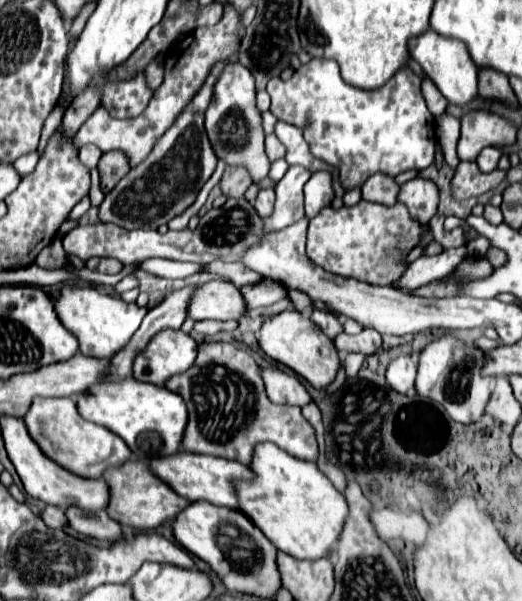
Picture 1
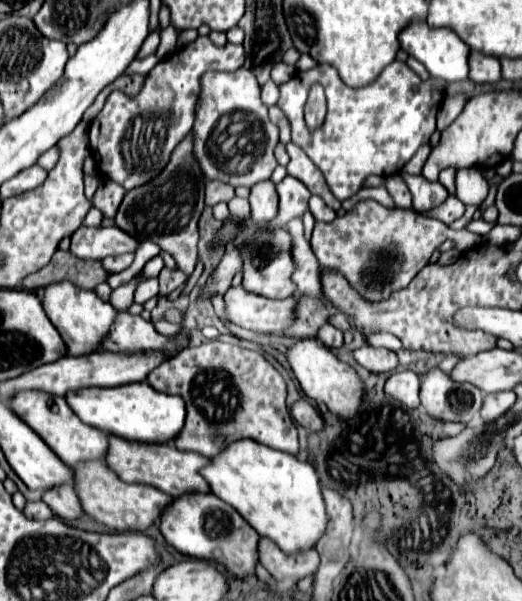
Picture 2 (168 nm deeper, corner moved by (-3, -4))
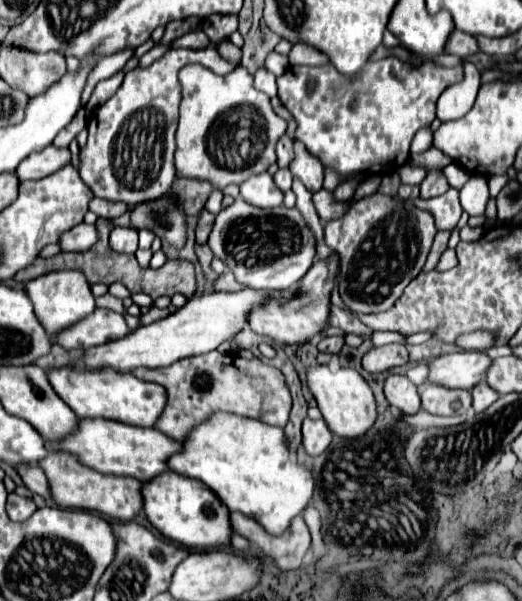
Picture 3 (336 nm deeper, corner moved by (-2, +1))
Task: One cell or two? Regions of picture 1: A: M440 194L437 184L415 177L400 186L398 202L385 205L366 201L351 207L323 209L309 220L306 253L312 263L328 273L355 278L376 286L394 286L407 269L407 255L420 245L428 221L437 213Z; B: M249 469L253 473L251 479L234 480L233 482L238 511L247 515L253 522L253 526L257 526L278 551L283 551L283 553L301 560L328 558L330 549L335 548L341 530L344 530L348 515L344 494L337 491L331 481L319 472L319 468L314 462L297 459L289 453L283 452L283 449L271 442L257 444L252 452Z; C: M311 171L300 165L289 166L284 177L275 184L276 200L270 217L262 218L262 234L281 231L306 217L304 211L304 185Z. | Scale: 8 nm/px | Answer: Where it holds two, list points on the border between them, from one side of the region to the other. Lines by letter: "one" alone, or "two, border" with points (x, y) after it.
A: two, border (398, 202), (400, 201), (406, 206), (412, 217), (427, 225)
B: one
C: one

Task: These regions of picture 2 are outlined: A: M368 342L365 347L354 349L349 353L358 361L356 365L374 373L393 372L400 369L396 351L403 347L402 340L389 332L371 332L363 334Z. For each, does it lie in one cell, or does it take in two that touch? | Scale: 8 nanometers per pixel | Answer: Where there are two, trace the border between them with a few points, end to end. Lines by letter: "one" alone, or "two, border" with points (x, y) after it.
A: two, border (368, 345), (389, 348), (395, 352)

